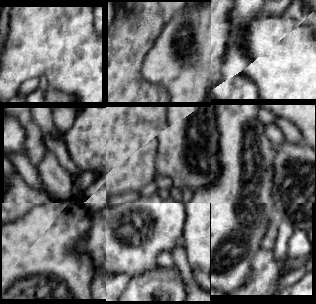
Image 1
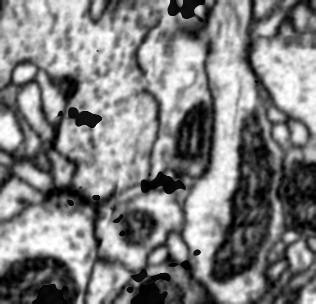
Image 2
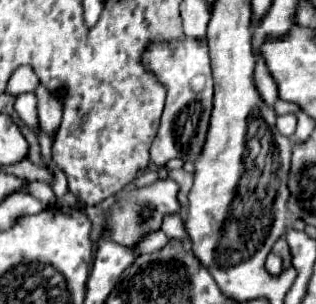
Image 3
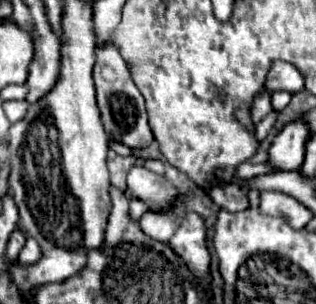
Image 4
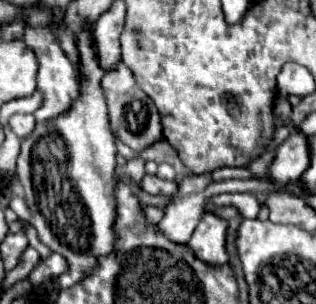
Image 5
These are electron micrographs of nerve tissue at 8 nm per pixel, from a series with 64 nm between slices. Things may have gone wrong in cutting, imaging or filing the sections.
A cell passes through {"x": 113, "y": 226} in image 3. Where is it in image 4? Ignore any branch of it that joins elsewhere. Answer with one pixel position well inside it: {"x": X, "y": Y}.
{"x": 157, "y": 192}

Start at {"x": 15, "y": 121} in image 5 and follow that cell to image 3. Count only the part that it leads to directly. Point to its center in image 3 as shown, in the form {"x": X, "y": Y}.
{"x": 285, "y": 124}

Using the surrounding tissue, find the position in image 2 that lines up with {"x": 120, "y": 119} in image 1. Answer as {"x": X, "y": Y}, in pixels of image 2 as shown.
{"x": 114, "y": 110}

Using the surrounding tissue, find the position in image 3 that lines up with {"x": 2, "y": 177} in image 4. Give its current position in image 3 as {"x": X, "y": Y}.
{"x": 300, "y": 190}

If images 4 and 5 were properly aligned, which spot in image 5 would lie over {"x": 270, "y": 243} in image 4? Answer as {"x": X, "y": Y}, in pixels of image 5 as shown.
{"x": 285, "y": 247}

